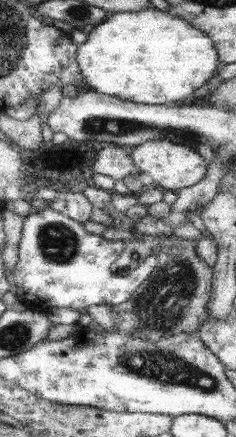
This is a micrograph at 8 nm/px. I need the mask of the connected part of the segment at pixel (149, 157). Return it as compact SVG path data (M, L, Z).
M153 140L141 144L132 150L131 158L148 184L162 191L178 192L180 189L193 187L204 180L208 172L208 163L199 152L167 140Z

